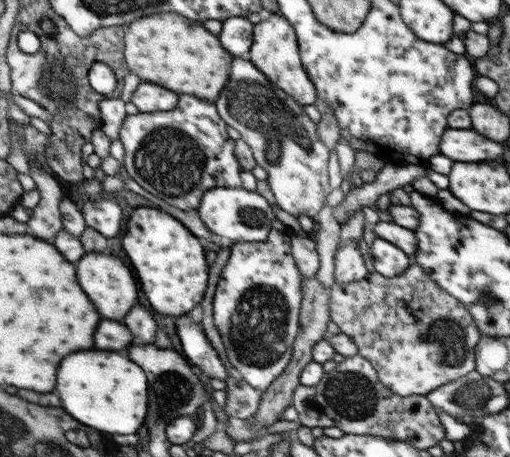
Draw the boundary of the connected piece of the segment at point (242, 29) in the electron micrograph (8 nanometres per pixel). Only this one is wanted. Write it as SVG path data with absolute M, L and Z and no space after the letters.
M229 17L222 22L222 31L218 33L222 37L222 45L226 45L226 53L232 57L238 57L248 51L252 41L252 23L248 23L246 17Z

